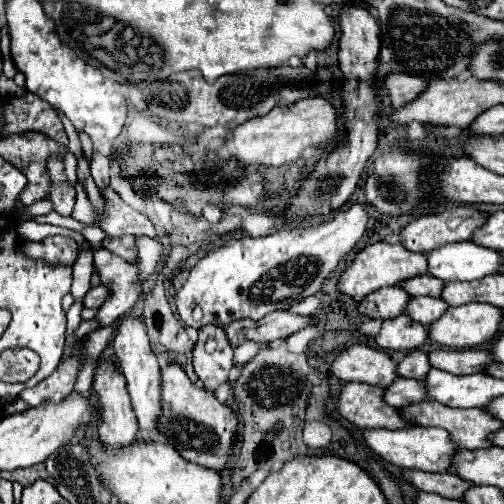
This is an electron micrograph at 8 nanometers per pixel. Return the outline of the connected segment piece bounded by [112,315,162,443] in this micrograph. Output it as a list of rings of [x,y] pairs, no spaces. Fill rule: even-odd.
[[[132,315],[122,317],[118,321],[118,329],[116,329],[112,347],[114,347],[118,361],[122,363],[122,371],[124,371],[124,377],[128,381],[128,393],[130,393],[132,409],[134,409],[138,425],[140,425],[142,439],[148,443],[158,435],[156,425],[158,425],[158,419],[160,419],[162,397],[160,397],[160,363],[158,363],[156,355],[152,353],[152,349],[148,345],[148,335],[146,335],[144,323],[138,317],[132,317]]]

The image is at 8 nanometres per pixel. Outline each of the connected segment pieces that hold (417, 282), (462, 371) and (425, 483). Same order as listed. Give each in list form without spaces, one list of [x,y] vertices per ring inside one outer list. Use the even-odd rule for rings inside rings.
[[[420,275],[420,277],[412,277],[410,281],[404,281],[402,287],[404,287],[406,293],[410,293],[412,297],[416,297],[416,295],[440,297],[440,289],[444,289],[444,283],[442,283],[442,281],[436,281],[436,277]]]
[[[440,349],[430,353],[430,363],[436,369],[454,373],[454,375],[470,375],[484,371],[492,361],[488,357],[488,349]]]
[[[412,469],[412,471],[404,471],[404,477],[410,483],[414,483],[414,487],[418,487],[420,491],[438,493],[448,499],[462,499],[464,493],[472,487],[470,481],[464,481],[454,473],[426,473]]]

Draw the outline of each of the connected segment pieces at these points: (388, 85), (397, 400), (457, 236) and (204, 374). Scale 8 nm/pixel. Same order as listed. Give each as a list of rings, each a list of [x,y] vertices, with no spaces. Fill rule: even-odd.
[[[388,73],[382,79],[382,85],[390,97],[390,103],[394,107],[400,107],[408,101],[412,101],[412,97],[416,97],[420,93],[420,89],[426,87],[426,81],[410,75],[410,73]]]
[[[398,377],[384,395],[384,401],[388,405],[394,407],[404,407],[404,405],[414,405],[416,401],[426,401],[430,399],[424,393],[424,381],[416,381],[416,379],[402,379]]]
[[[472,205],[452,207],[444,213],[422,215],[410,225],[406,225],[400,233],[402,243],[410,251],[428,253],[446,243],[470,241],[472,233],[484,225],[488,215],[474,209]]]
[[[202,327],[200,337],[194,345],[194,371],[204,383],[204,389],[214,393],[220,385],[228,383],[230,369],[234,367],[234,353],[224,337],[222,327]],[[208,343],[214,343],[212,351],[208,351]]]

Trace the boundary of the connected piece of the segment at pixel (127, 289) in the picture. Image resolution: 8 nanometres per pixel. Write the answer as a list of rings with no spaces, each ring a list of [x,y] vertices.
[[[98,225],[82,227],[82,235],[88,239],[88,243],[90,243],[92,249],[94,249],[94,267],[96,267],[96,271],[100,273],[102,283],[104,283],[104,285],[110,285],[110,289],[112,289],[112,293],[110,293],[112,297],[106,299],[106,303],[98,309],[98,313],[96,313],[96,317],[94,317],[94,319],[100,323],[100,327],[106,327],[106,325],[114,323],[116,319],[120,319],[120,315],[126,315],[126,313],[136,305],[136,301],[138,301],[138,297],[140,297],[140,285],[142,285],[142,281],[140,281],[140,277],[138,277],[138,267],[136,267],[136,265],[126,263],[124,259],[120,259],[118,255],[114,255],[114,253],[110,253],[108,249],[102,247],[102,241],[104,241],[106,233],[104,233]]]

